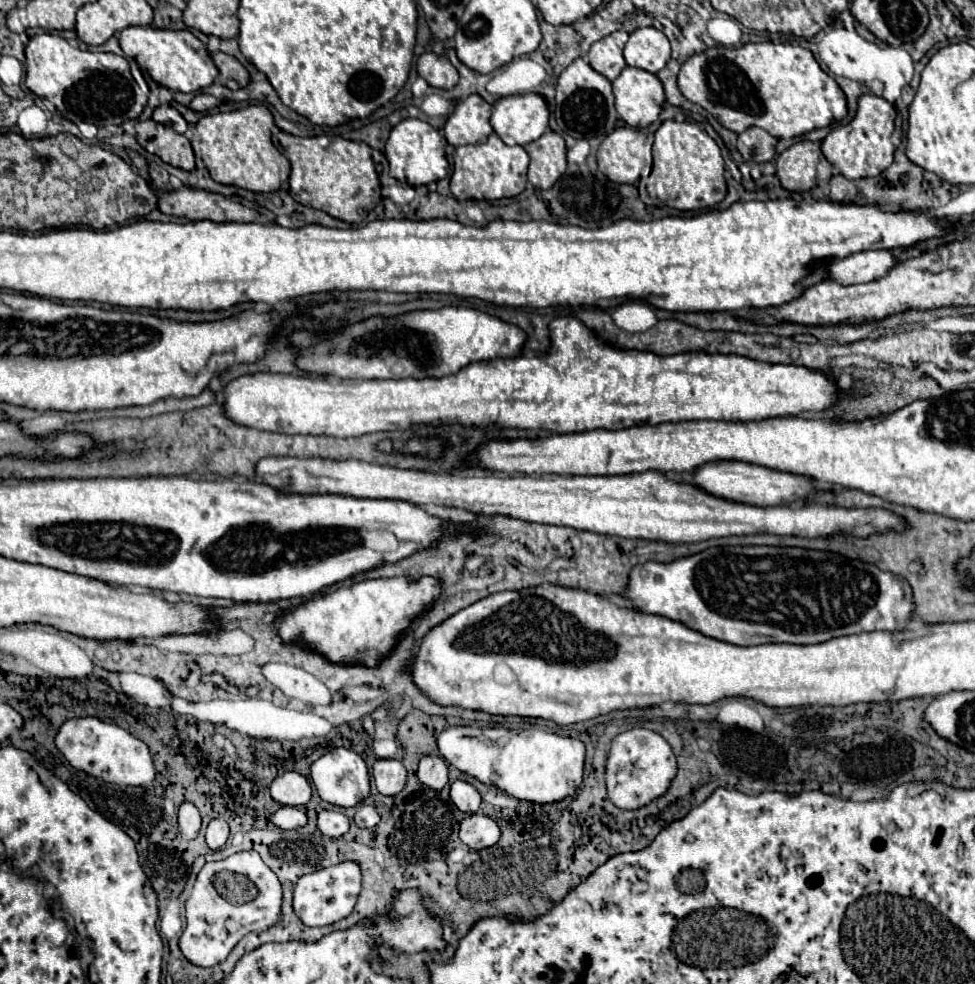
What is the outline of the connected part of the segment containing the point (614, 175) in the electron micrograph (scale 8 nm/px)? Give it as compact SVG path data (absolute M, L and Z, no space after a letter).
M619 127L605 137L597 149L597 165L613 183L629 183L637 187L639 181L652 170L653 133Z

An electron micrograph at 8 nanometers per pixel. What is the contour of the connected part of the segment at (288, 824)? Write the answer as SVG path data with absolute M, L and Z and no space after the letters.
M279 807L271 821L281 829L299 829L307 823L307 813L301 807Z

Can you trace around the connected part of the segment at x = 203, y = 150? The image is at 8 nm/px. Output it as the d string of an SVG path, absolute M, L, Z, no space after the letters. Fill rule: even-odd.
M249 105L239 111L229 113L217 113L217 115L205 115L195 125L195 135L191 139L191 146L196 157L201 157L205 167L211 173L211 179L223 185L235 185L241 189L249 189L255 193L269 193L281 189L283 183L289 179L289 161L279 153L279 149L273 145L271 129L274 126L271 111L265 105Z

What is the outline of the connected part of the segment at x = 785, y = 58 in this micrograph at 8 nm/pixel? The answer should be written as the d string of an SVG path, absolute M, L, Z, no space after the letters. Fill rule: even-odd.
M747 43L737 49L713 47L695 53L681 67L679 89L689 101L705 107L723 127L735 133L761 127L777 139L805 135L833 123L829 101L839 103L837 121L847 115L845 93L835 79L819 67L809 49L789 43Z

